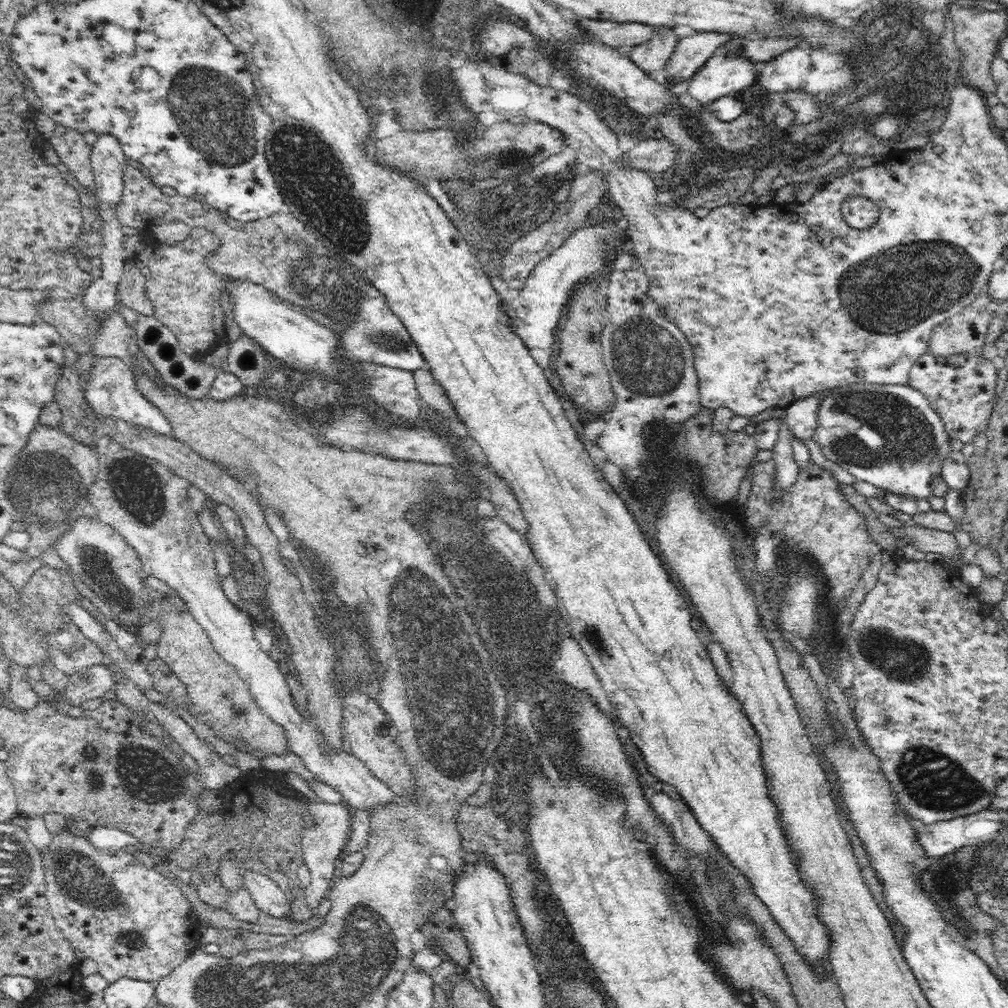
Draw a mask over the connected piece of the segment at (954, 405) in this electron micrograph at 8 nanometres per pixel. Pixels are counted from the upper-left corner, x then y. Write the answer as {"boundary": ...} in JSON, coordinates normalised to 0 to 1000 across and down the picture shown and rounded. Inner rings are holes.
{"boundary":[[[925,348],[915,350],[915,354],[907,359],[902,371],[902,382],[912,387],[922,399],[940,429],[944,437],[952,437],[956,440],[964,439],[964,437],[972,431],[978,430],[982,413],[988,403],[988,377],[990,375],[989,358],[978,357],[962,353],[962,351],[950,350],[940,354],[929,353]]]}

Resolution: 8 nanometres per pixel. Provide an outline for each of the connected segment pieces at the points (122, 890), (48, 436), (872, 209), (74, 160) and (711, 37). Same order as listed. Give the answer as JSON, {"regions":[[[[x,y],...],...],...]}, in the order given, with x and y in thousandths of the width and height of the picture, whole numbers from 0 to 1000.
{"regions":[[[[66,820],[52,830],[52,836],[41,846],[50,906],[62,930],[81,943],[82,950],[94,952],[101,969],[111,975],[123,969],[154,975],[194,944],[199,933],[198,914],[180,880],[167,869],[145,861],[131,846],[97,843],[85,830],[73,828]]],[[[38,421],[30,429],[21,453],[10,466],[7,476],[10,499],[16,502],[18,516],[26,521],[29,530],[28,548],[44,551],[57,534],[64,529],[88,501],[87,485],[98,470],[96,445],[75,438],[62,425]]],[[[843,194],[835,200],[837,219],[847,227],[859,228],[870,222],[873,208],[871,203],[856,194]]],[[[57,124],[54,128],[55,134],[51,137],[51,145],[60,156],[60,161],[63,162],[81,186],[93,187],[92,171],[90,170],[90,149],[83,140],[83,134]]],[[[690,31],[686,36],[674,39],[673,46],[659,67],[659,71],[662,73],[661,82],[685,81],[700,63],[700,60],[709,51],[715,50],[716,46],[728,36],[708,31]]]]}

